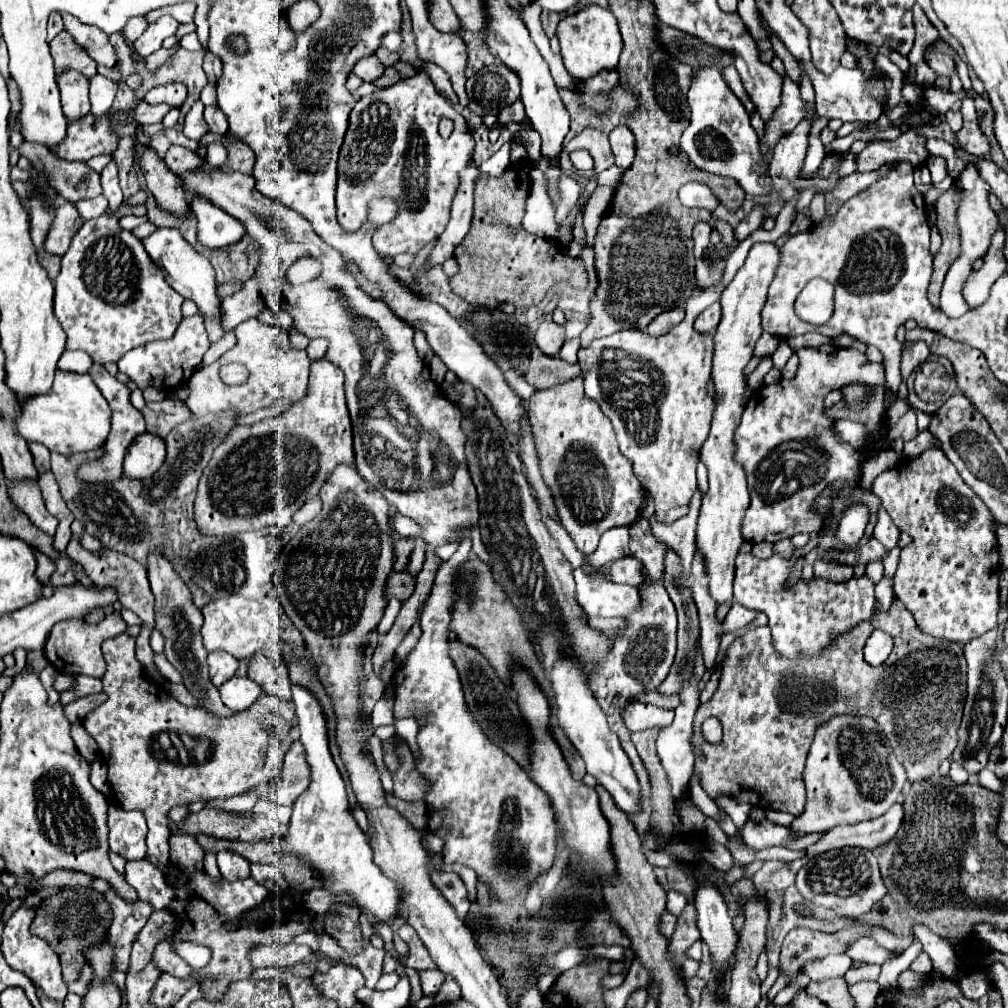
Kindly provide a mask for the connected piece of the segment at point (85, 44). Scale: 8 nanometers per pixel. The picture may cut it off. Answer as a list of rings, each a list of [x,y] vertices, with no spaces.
[[[60,12],[62,14],[62,20],[64,20],[64,28],[76,38],[76,42],[102,66],[106,68],[118,68],[118,58],[116,58],[116,52],[108,40],[108,34],[102,32],[100,28],[96,26],[88,26],[88,24],[82,24],[76,16],[72,14],[66,14],[66,12]]]

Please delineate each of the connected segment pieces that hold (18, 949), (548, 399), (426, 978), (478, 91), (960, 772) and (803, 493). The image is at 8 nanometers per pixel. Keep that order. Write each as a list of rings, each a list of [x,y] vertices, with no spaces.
[[[22,906],[14,912],[14,916],[6,922],[4,926],[4,934],[2,934],[2,952],[4,958],[8,962],[8,966],[12,966],[18,972],[24,972],[36,986],[40,986],[44,990],[44,994],[52,1000],[62,1002],[68,994],[68,988],[62,980],[62,968],[60,968],[60,960],[56,958],[56,952],[48,946],[48,942],[40,940],[38,936],[30,934],[30,924],[36,916],[34,908]]]
[[[582,376],[560,386],[538,390],[530,398],[528,410],[540,456],[540,470],[554,494],[560,522],[576,548],[592,554],[606,530],[632,524],[640,516],[646,494],[644,486],[636,482],[632,464],[620,454],[608,418],[604,418],[596,404],[584,398]]]
[[[440,970],[420,972],[420,984],[422,984],[422,994],[424,996],[434,996],[442,982],[444,982],[444,974]]]
[[[490,64],[466,82],[470,112],[484,116],[498,112],[520,98],[520,78],[504,64]]]
[[[951,761],[949,776],[956,784],[964,784],[969,778],[967,771],[953,761]]]
[[[822,344],[818,348],[800,348],[798,352],[800,366],[796,378],[792,380],[778,380],[772,386],[762,386],[762,390],[754,390],[750,402],[744,410],[742,424],[736,430],[736,460],[744,466],[748,474],[748,490],[750,490],[750,506],[758,506],[760,512],[748,510],[742,522],[742,534],[750,544],[758,544],[762,540],[776,542],[790,538],[790,532],[818,532],[822,528],[822,516],[816,512],[816,498],[832,484],[856,488],[862,476],[862,452],[846,442],[842,442],[830,420],[826,416],[824,398],[832,390],[840,390],[848,384],[882,384],[884,382],[884,368],[882,364],[868,362],[868,358],[856,350],[836,348]]]

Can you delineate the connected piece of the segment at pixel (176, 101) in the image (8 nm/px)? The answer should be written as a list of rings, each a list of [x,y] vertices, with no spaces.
[[[164,84],[164,86],[156,86],[152,90],[146,92],[144,96],[146,102],[150,104],[160,104],[166,102],[174,108],[180,108],[182,102],[186,100],[186,86],[184,84]]]

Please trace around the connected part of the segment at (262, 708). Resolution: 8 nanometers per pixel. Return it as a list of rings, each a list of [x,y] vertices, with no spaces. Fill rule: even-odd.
[[[120,634],[104,640],[102,652],[108,664],[106,674],[102,676],[104,692],[108,700],[100,704],[96,710],[86,714],[82,720],[84,730],[98,742],[104,762],[108,764],[108,780],[114,788],[124,810],[140,810],[148,822],[148,862],[156,862],[162,870],[170,866],[168,854],[168,838],[170,830],[166,828],[166,814],[176,804],[188,804],[196,800],[212,800],[212,798],[230,798],[236,794],[244,794],[250,788],[276,780],[282,772],[284,754],[290,750],[292,722],[294,722],[294,706],[292,702],[280,700],[276,696],[262,694],[258,702],[254,702],[248,710],[236,712],[232,716],[216,716],[202,708],[188,708],[166,694],[150,676],[144,674],[142,664],[134,654],[136,640],[128,634]]]

